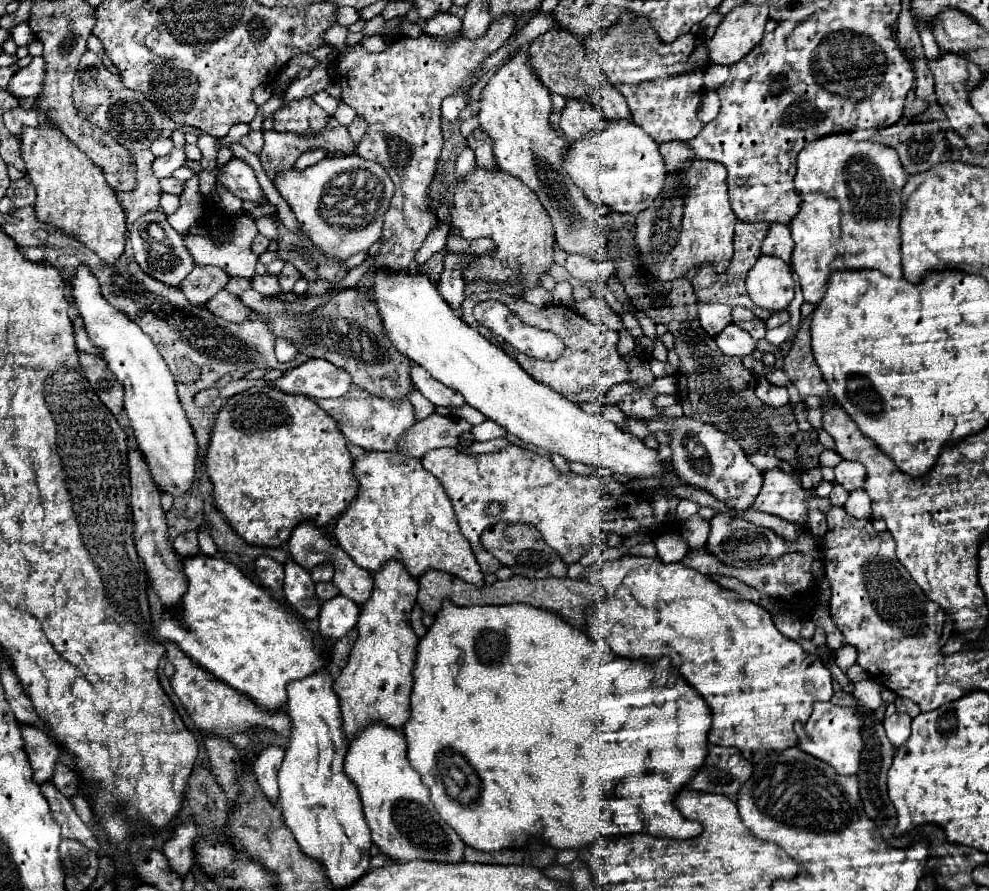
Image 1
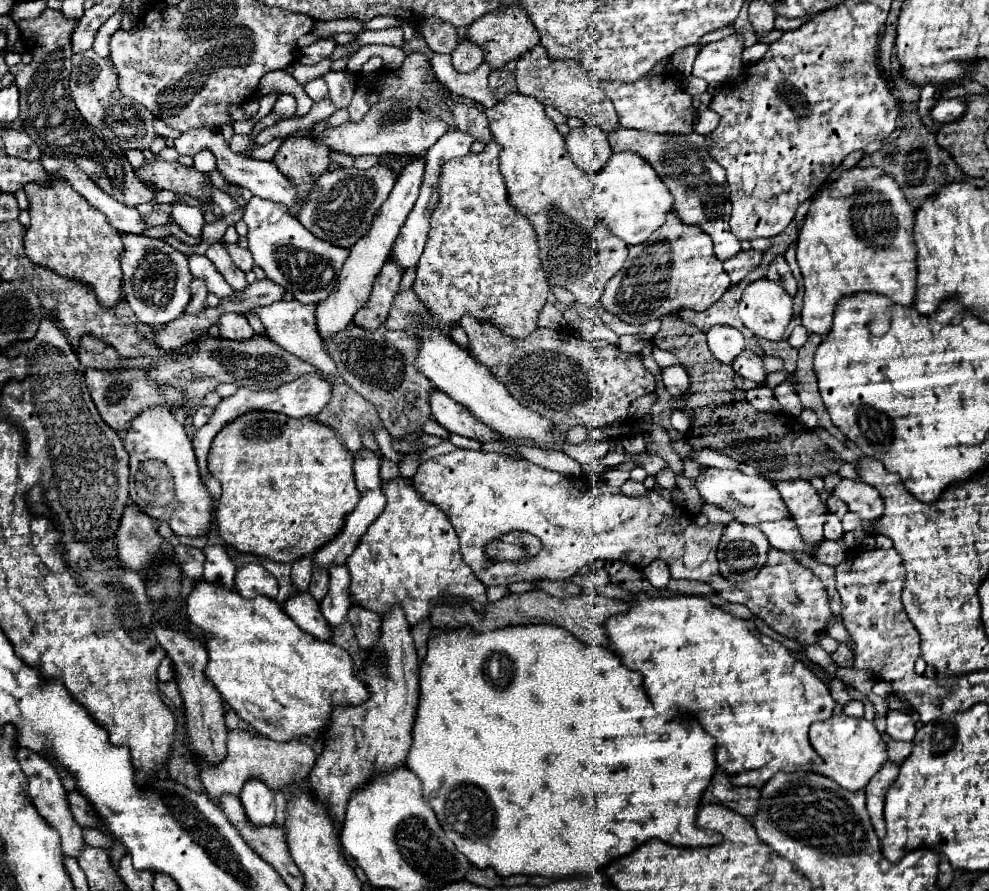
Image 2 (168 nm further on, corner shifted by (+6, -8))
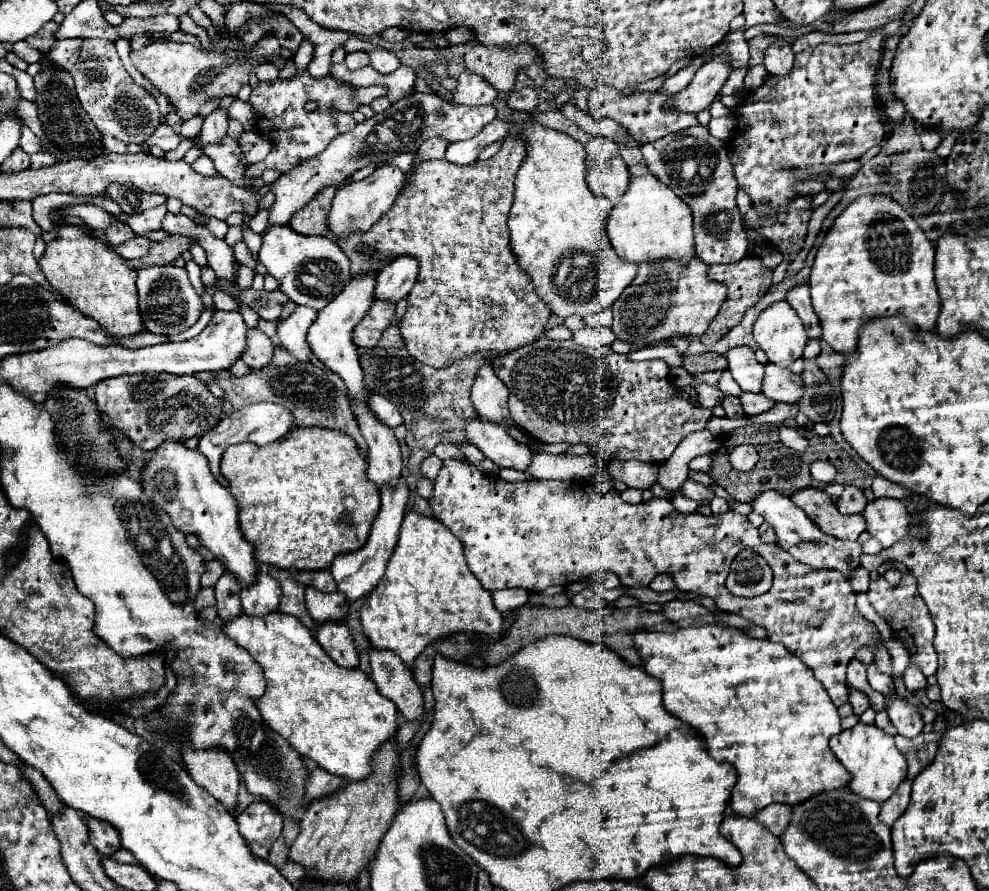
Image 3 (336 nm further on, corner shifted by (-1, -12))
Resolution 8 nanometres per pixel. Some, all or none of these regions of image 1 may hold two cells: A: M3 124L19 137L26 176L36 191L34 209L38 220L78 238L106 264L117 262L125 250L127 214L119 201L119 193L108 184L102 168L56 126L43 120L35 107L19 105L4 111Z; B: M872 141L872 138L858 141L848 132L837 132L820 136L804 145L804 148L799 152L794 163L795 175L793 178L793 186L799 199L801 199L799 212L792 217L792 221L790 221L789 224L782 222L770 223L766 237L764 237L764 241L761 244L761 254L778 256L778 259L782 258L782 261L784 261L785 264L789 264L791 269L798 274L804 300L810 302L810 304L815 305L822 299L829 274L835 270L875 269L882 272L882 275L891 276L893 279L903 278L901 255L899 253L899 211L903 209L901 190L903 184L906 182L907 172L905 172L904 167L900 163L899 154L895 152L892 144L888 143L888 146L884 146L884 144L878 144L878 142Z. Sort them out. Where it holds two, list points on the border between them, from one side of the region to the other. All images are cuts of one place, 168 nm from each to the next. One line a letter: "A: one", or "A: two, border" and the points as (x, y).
A: two, border (42, 118), (36, 126), (24, 126), (20, 130), (19, 136)
B: two, border (789, 224), (788, 227), (793, 242), (790, 252), (790, 264)

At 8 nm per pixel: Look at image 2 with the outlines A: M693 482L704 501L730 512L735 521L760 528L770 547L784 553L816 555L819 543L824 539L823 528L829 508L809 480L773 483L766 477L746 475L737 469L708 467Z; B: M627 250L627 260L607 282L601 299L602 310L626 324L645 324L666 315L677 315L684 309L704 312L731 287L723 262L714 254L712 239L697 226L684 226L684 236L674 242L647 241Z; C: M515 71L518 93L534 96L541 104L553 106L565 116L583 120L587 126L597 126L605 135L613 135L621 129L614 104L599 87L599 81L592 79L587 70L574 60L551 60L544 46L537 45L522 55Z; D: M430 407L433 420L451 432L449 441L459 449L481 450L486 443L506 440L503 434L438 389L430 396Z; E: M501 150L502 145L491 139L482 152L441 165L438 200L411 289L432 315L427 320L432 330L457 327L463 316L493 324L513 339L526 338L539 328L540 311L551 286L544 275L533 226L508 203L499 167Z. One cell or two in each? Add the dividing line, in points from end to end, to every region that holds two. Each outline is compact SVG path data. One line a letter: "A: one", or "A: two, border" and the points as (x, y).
A: two, border (775, 483), (775, 490), (797, 525), (799, 534), (809, 542), (818, 543)
B: one
C: one
D: two, border (451, 433), (476, 439), (482, 445)
E: one

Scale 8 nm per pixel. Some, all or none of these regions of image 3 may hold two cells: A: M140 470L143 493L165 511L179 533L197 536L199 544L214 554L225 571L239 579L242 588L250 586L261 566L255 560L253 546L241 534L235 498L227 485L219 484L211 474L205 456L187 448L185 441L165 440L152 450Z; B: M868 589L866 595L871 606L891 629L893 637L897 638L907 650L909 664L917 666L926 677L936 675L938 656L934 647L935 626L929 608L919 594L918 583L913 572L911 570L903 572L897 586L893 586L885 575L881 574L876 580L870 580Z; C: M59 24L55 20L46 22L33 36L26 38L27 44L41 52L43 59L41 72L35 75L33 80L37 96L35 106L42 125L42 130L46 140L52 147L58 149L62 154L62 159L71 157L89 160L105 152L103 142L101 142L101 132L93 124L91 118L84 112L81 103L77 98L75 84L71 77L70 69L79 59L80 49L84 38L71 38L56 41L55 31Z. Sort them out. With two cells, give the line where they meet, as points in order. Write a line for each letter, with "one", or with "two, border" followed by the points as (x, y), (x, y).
A: one
B: one
C: two, border (56, 41), (48, 51), (47, 57), (52, 62), (69, 71)

